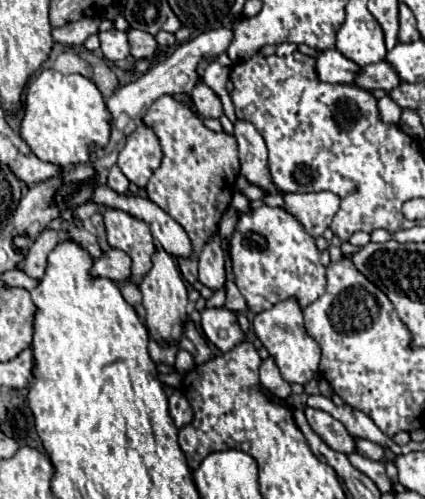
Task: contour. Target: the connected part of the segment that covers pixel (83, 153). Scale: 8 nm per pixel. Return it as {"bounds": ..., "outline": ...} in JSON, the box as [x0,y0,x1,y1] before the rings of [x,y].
{"bounds":[20,69,112,167],"outline":[[[44,69],[32,77],[26,93],[26,111],[20,123],[20,135],[42,161],[70,167],[90,159],[90,145],[104,149],[110,139],[112,117],[106,109],[98,87],[84,75],[62,75],[54,69]]]}

